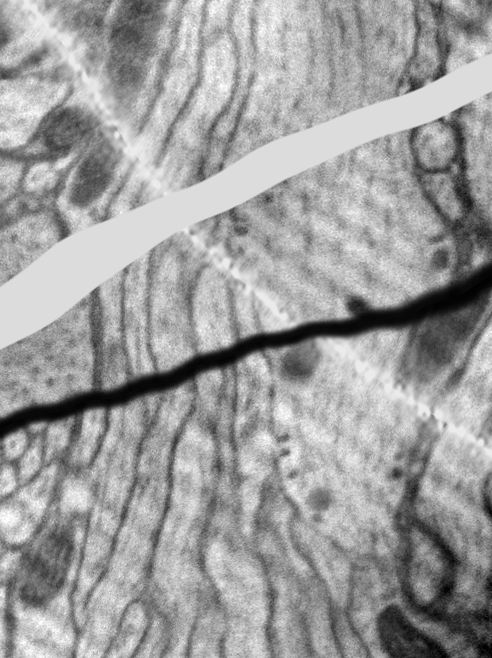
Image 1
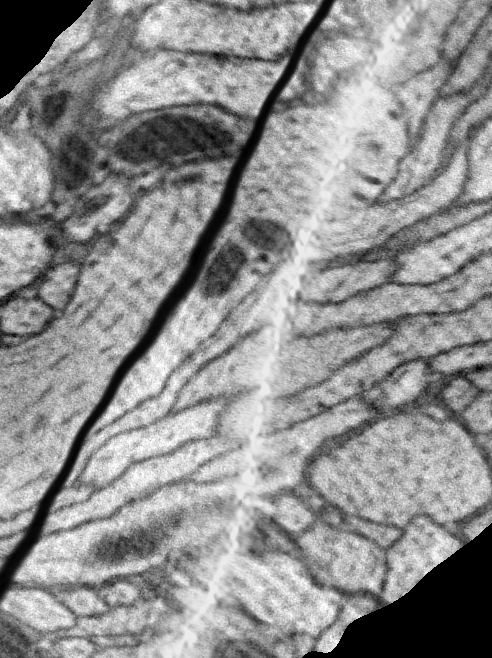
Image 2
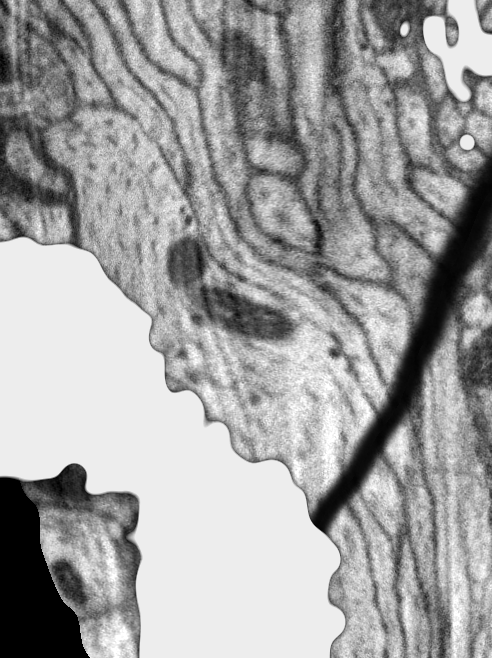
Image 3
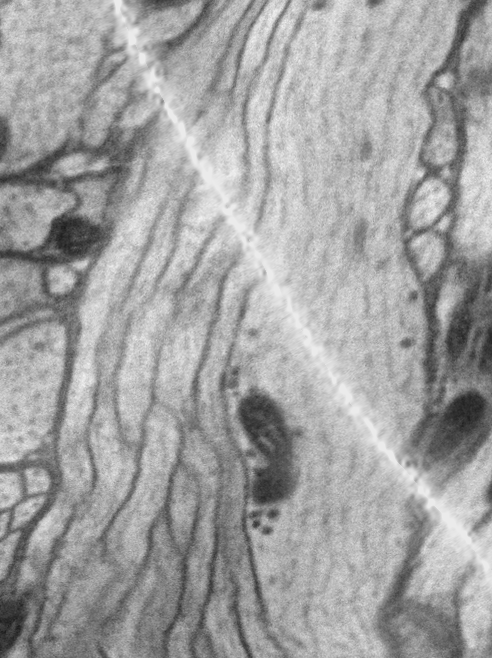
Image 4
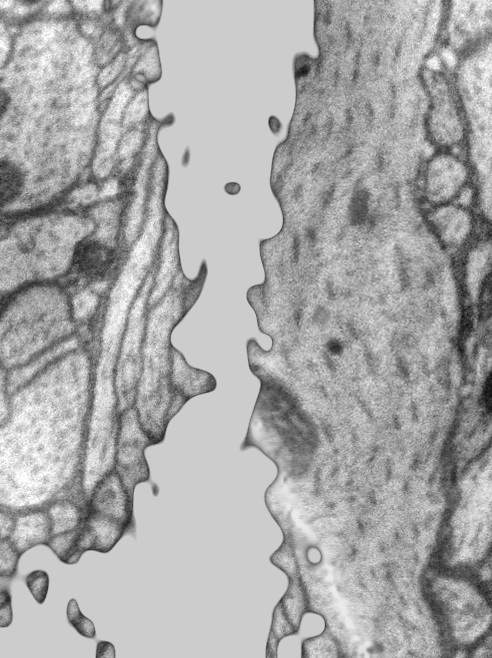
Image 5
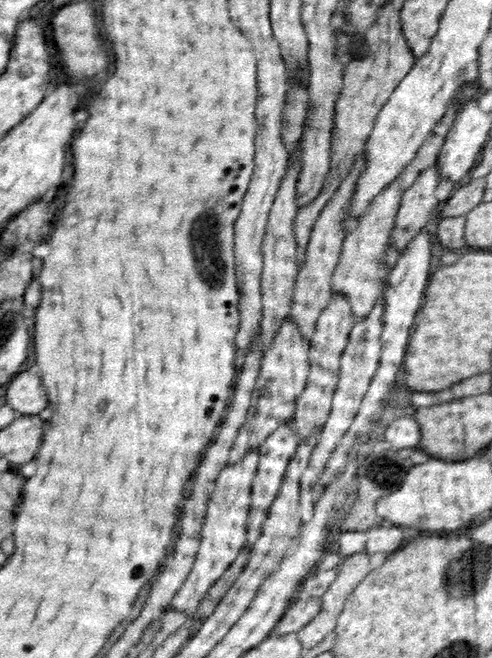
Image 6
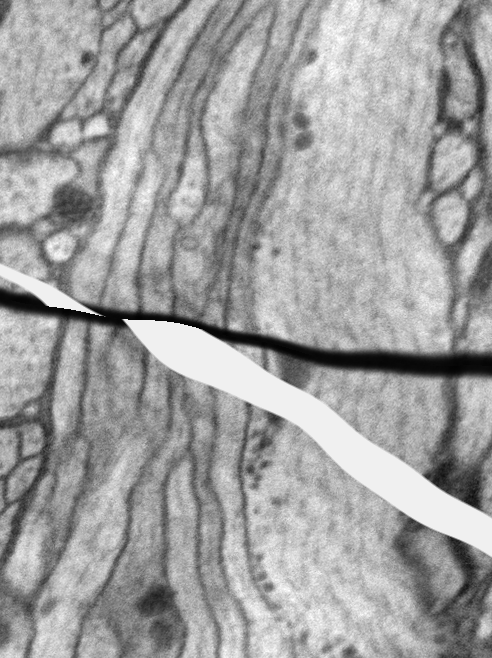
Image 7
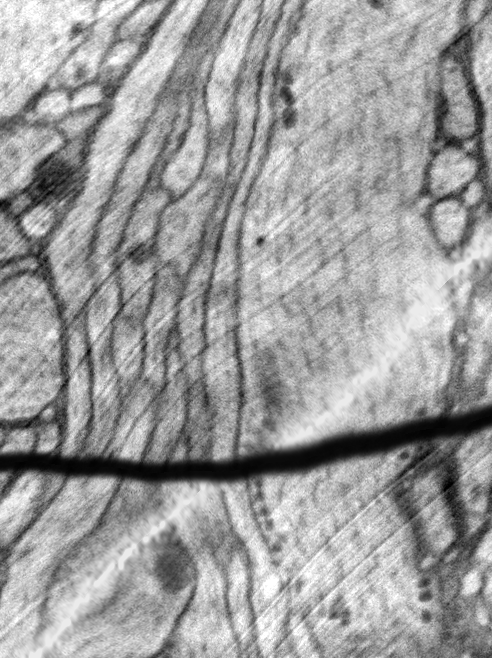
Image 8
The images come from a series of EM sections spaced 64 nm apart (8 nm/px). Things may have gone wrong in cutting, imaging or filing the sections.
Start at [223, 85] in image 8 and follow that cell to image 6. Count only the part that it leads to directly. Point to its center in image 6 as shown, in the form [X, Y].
[222, 537]

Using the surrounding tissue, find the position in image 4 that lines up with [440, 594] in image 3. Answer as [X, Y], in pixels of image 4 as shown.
[224, 60]

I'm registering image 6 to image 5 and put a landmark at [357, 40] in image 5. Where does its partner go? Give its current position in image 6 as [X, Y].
[76, 593]

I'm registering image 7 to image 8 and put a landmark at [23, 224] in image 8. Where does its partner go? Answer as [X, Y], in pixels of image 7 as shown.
[46, 249]

